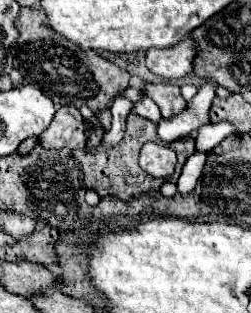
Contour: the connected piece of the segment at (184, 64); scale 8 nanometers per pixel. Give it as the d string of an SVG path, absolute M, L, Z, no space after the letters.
M185 38L179 44L171 46L171 48L149 48L147 50L147 68L165 78L165 80L177 80L183 78L191 72L193 68L193 40Z

